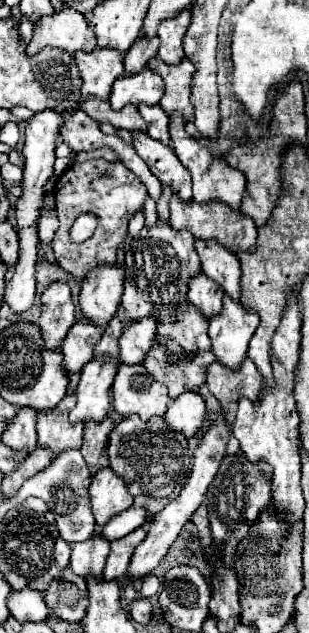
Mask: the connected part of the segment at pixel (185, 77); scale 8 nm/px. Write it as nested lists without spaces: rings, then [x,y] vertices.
[[[154,55],[148,61],[148,67],[154,73],[158,73],[166,83],[164,97],[160,99],[162,109],[168,115],[172,115],[174,111],[180,111],[188,123],[194,121],[194,105],[190,101],[194,65],[186,57],[182,57],[182,61],[178,65],[166,65],[164,61],[160,61],[158,55]]]

